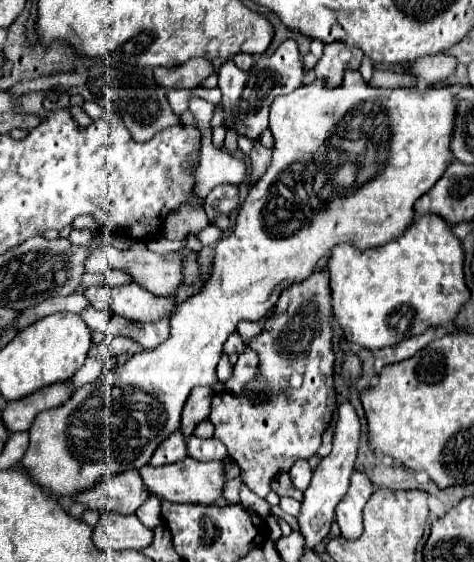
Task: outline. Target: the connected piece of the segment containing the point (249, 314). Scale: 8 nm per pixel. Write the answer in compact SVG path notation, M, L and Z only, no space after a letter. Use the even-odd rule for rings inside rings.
M346 71L342 83L344 85L340 85L336 89L326 89L320 79L314 79L312 83L302 85L302 87L298 87L296 91L292 91L288 95L278 95L274 99L272 109L270 109L270 131L272 131L272 137L274 137L272 161L268 163L266 173L250 187L244 203L238 209L236 223L234 223L232 231L218 241L214 261L212 261L212 269L210 269L210 277L206 279L204 287L198 293L190 295L180 305L176 305L176 309L170 317L170 335L168 335L168 339L164 343L160 343L156 349L136 353L124 365L116 363L116 365L108 367L96 383L88 383L88 385L76 389L72 393L72 397L64 405L60 405L60 409L48 409L44 413L40 413L40 417L36 417L34 425L30 427L30 445L24 453L24 457L20 459L18 467L24 469L40 487L50 491L52 495L74 495L82 489L88 489L88 487L96 485L96 481L100 481L100 477L104 477L106 473L120 473L124 469L132 469L132 467L140 469L144 465L148 465L148 461L150 461L154 449L160 445L160 441L164 441L168 435L172 435L180 427L180 413L182 413L182 407L184 407L184 401L186 401L188 393L198 385L214 387L214 383L218 383L216 365L218 365L220 355L222 355L222 345L228 339L228 335L236 331L236 325L240 321L260 321L276 305L280 293L284 289L288 289L290 285L294 285L298 281L304 281L314 271L318 261L332 251L332 247L336 247L340 243L352 243L360 251L370 249L370 247L380 247L380 245L396 239L412 223L412 213L414 213L412 207L414 207L416 199L420 195L424 195L440 179L446 165L450 163L448 137L452 135L452 129L454 129L454 109L452 109L452 97L454 97L452 91L454 89L452 87L378 89L378 87L366 85L358 71Z

